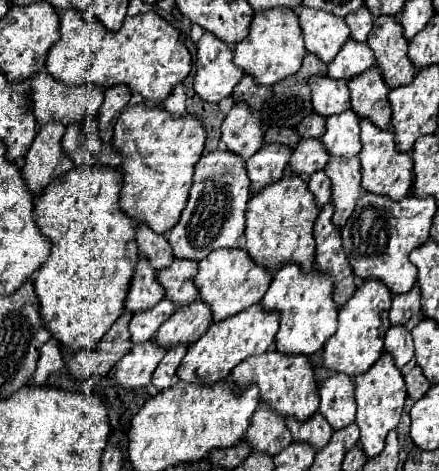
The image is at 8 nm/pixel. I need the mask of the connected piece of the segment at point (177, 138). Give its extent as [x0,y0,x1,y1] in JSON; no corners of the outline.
[113,103,207,233]

